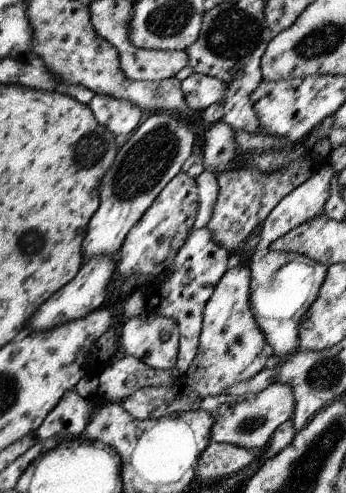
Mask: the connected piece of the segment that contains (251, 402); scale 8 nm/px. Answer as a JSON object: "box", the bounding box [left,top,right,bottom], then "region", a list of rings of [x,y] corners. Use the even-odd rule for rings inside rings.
{"box":[199,383,294,451],"region":[[[273,383],[258,393],[205,397],[200,402],[199,410],[208,412],[212,416],[211,443],[227,443],[244,449],[263,451],[275,430],[292,418],[294,408],[294,394],[290,385]]]}

